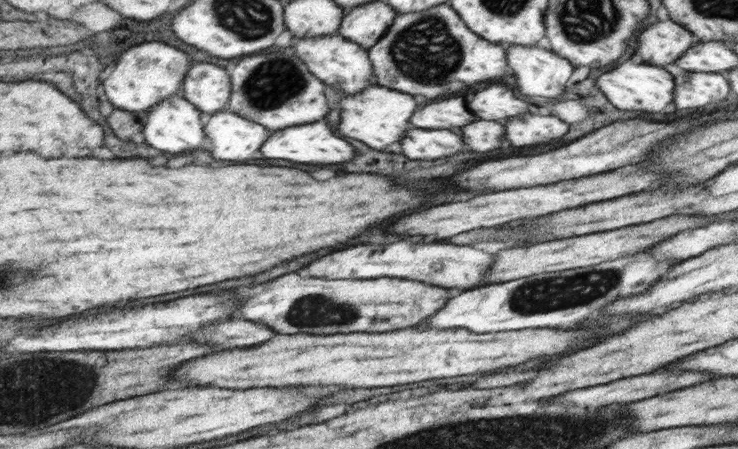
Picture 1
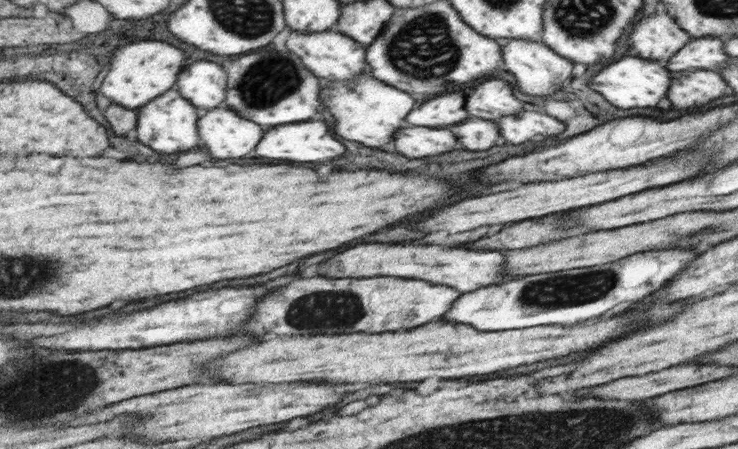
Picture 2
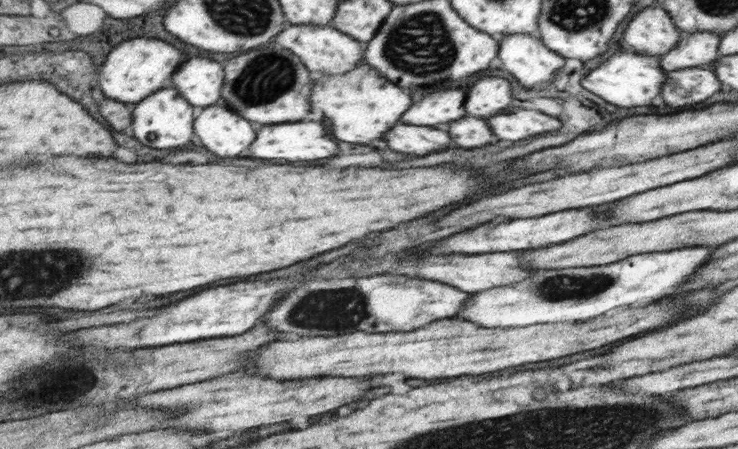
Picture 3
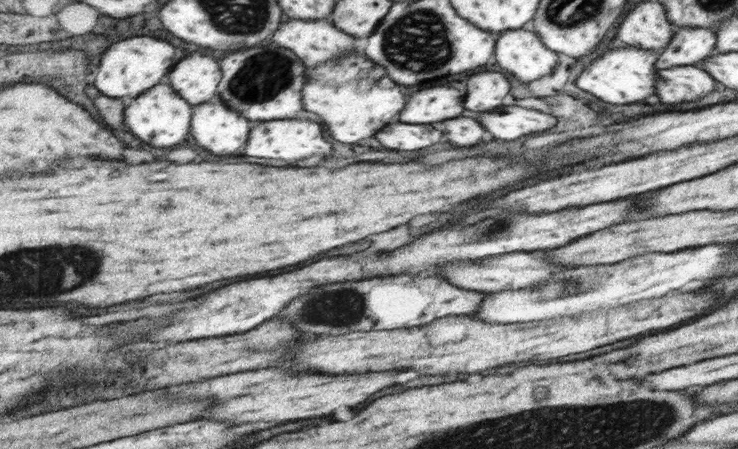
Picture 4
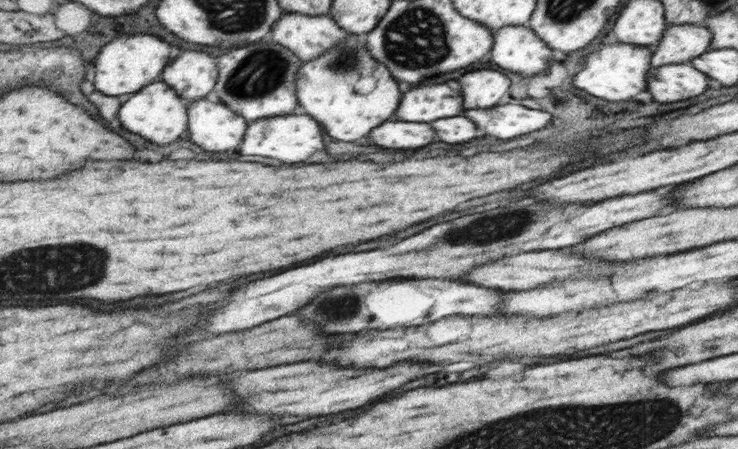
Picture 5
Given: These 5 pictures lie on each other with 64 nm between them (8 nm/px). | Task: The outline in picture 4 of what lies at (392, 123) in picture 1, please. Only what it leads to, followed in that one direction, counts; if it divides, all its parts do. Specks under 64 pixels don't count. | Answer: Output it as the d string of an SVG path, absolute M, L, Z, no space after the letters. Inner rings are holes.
M354 47L338 60L307 68L305 74L310 76L310 80L305 80L305 109L310 114L318 114L330 136L344 144L372 138L386 124L394 122L406 104L406 96L400 86L386 76L386 70L382 66L374 66L368 57L358 55Z

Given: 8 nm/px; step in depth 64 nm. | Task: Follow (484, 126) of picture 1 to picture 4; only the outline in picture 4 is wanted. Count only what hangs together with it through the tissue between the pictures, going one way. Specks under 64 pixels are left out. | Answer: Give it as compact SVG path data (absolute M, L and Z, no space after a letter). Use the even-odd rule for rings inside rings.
M454 118L444 120L436 124L442 132L446 132L446 142L452 142L456 146L474 146L480 140L484 140L486 130L474 120L474 118Z

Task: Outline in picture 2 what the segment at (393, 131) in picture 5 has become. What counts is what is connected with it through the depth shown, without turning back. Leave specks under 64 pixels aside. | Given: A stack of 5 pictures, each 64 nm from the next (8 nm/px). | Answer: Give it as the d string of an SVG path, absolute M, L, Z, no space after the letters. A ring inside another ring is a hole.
M402 128L398 132L398 152L408 158L426 158L454 150L456 138L446 128Z

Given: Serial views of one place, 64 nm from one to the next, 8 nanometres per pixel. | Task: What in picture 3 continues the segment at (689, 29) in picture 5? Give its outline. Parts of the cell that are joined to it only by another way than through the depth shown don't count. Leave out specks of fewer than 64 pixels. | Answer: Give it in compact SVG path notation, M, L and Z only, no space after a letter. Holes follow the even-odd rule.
M714 32L681 33L681 42L661 57L661 67L666 71L712 66L720 59L721 34Z

